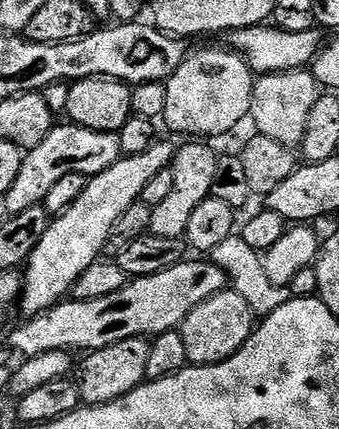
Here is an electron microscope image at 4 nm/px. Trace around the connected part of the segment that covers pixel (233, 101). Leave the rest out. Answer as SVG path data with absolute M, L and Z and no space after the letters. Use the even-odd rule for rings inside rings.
M201 50L198 54L190 53L182 62L181 67L165 82L167 104L163 122L166 122L175 133L189 134L185 136L192 136L197 140L213 140L209 138L217 138L220 134L229 134L241 121L249 118L255 74L240 53L230 50Z

